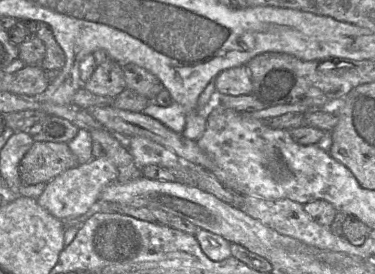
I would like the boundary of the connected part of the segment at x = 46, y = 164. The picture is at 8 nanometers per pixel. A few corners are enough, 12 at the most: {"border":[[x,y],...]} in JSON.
{"border":[[35,141],[19,164],[26,186],[78,165],[67,143]]}

